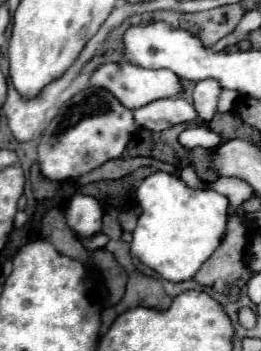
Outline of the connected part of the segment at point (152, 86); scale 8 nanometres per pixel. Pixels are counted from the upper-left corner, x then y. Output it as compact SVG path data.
M125 62L125 64L103 64L101 68L95 70L91 84L99 86L99 88L107 88L109 92L113 92L115 98L123 106L127 106L129 110L135 110L135 108L145 106L147 102L155 102L159 98L179 98L185 92L181 78L175 72L163 70L163 68L161 70L147 70L147 68L129 64L129 62Z

